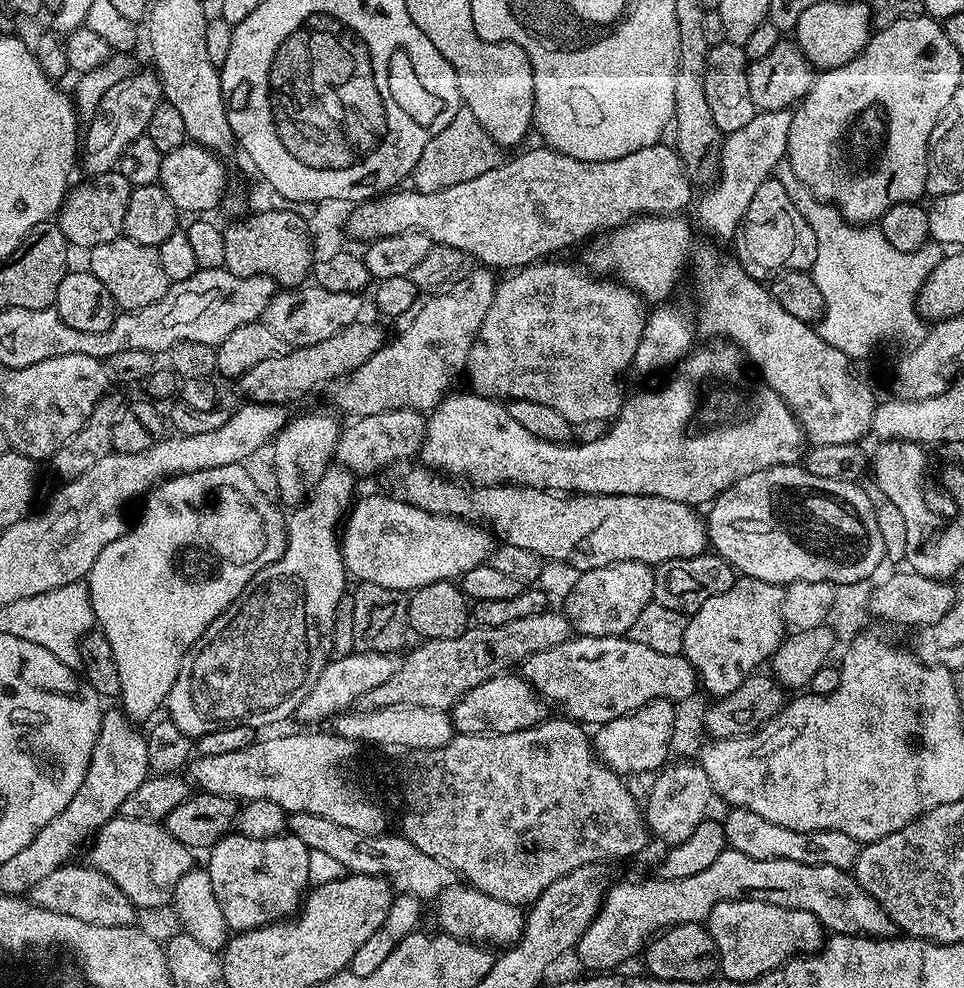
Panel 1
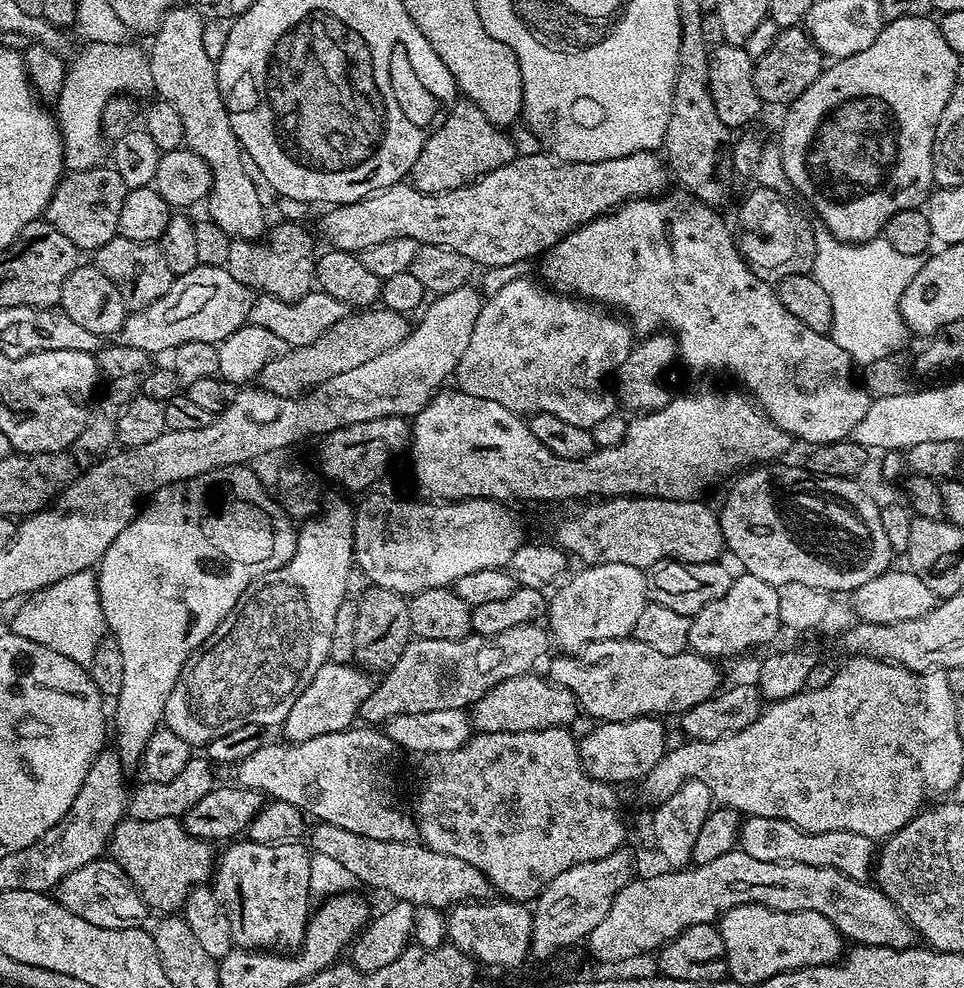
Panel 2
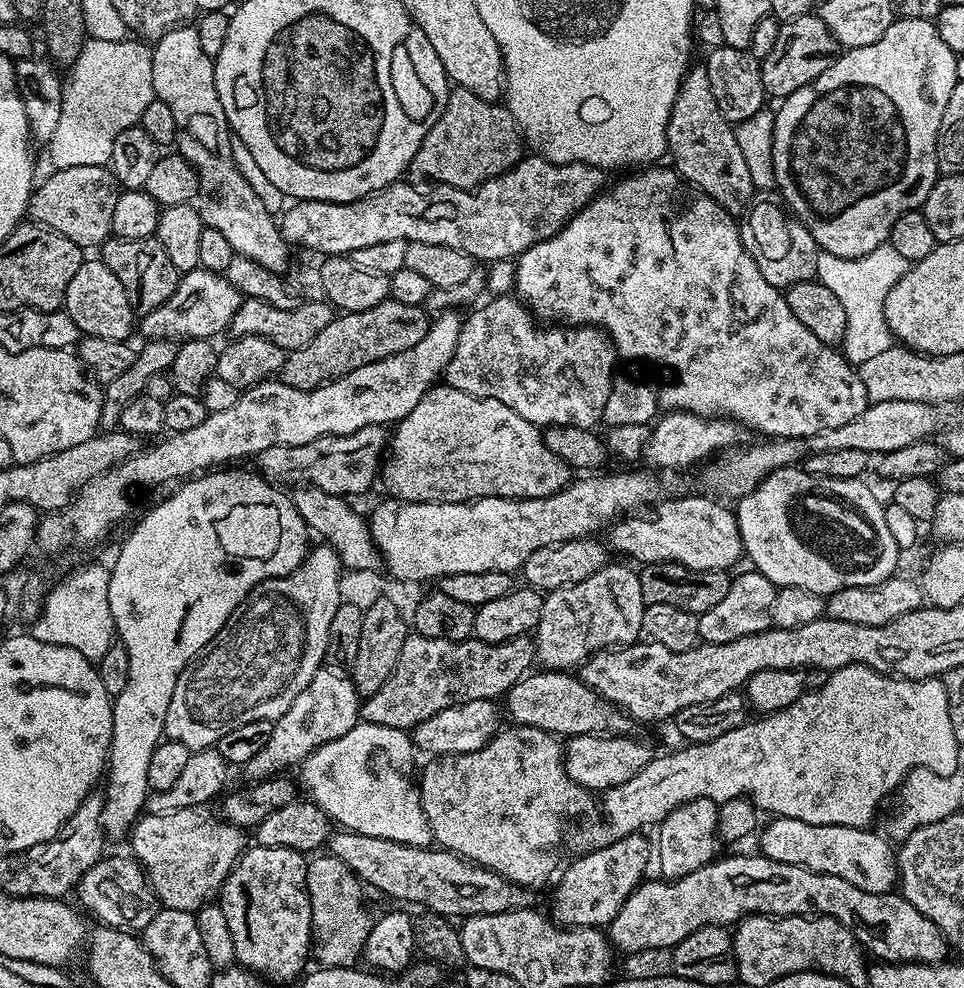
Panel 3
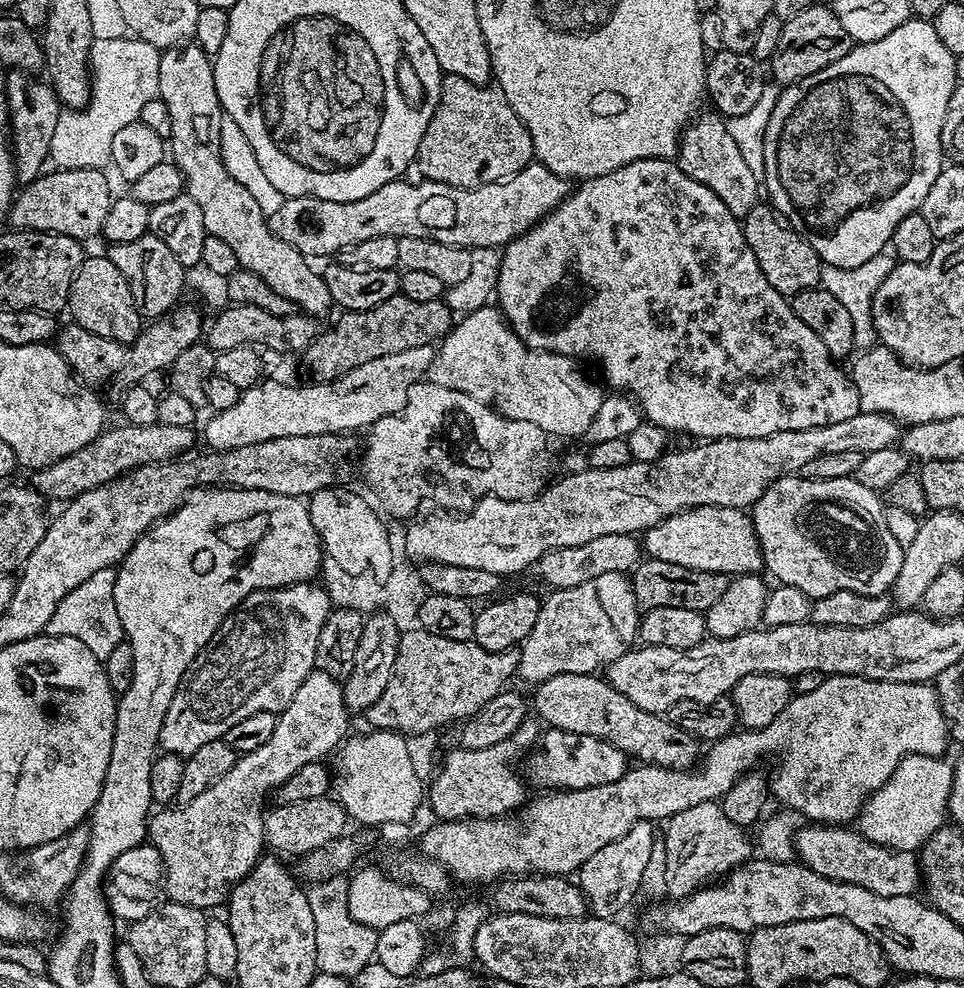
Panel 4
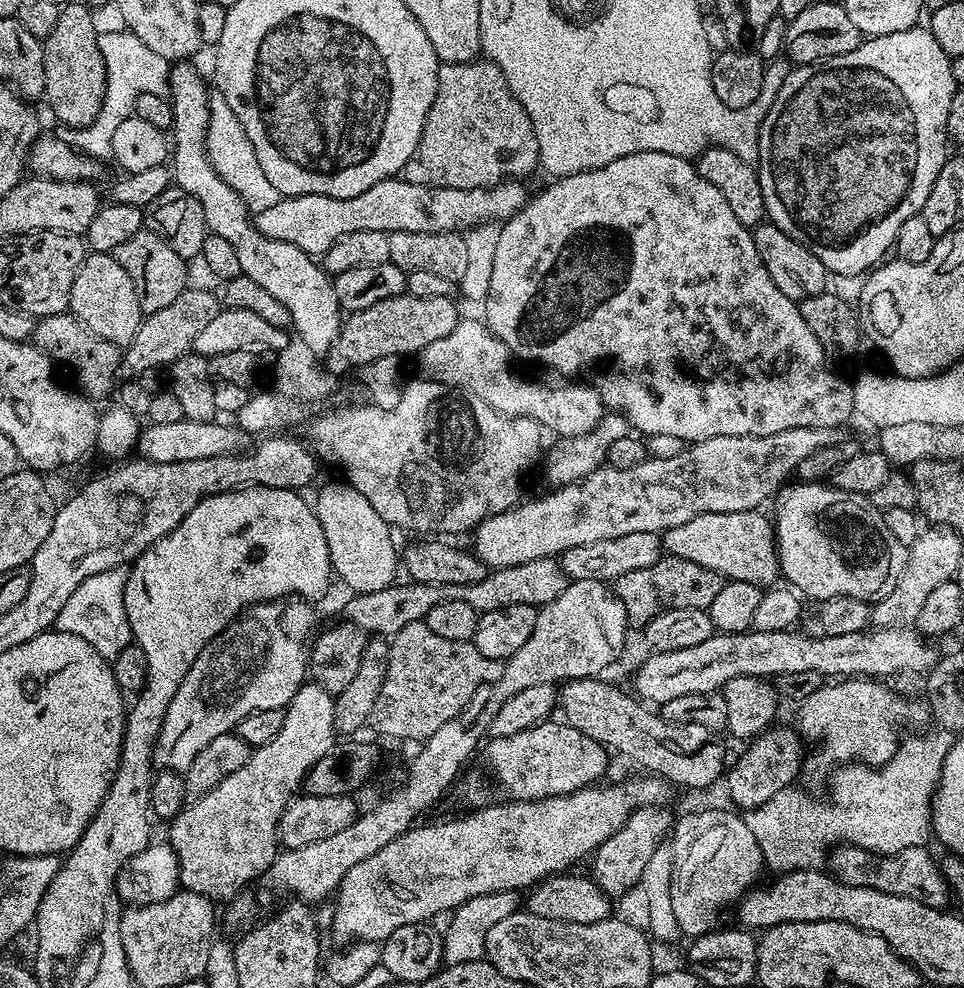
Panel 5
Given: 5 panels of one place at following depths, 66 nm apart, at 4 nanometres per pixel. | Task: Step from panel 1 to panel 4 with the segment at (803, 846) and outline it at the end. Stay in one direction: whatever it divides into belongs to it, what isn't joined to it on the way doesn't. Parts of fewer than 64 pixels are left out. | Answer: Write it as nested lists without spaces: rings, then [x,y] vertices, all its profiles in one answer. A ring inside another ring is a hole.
[[[809,823],[796,833],[795,855],[814,874],[838,882],[850,882],[850,886],[862,886],[879,896],[894,898],[915,893],[916,883],[921,883],[922,872],[918,867],[916,852],[903,852],[870,842],[858,830],[835,824]]]

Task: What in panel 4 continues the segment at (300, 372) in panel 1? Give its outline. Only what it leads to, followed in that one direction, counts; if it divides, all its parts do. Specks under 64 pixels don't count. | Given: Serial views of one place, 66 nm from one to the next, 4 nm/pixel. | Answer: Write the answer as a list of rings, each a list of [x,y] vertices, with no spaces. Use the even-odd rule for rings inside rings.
[[[399,294],[370,306],[365,312],[341,311],[332,328],[325,327],[316,340],[302,353],[313,381],[327,382],[342,378],[362,362],[398,354],[398,350],[414,350],[414,346],[435,345],[452,331],[454,313],[443,299],[434,302],[414,302]]]

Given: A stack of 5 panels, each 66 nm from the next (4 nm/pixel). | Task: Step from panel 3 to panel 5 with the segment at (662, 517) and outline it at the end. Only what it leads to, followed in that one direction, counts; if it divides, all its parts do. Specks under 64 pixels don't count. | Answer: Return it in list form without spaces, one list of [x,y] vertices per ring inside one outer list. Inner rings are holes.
[[[763,511],[755,512],[707,512],[698,514],[698,518],[690,518],[690,522],[682,522],[682,526],[674,526],[663,533],[662,548],[667,555],[686,558],[690,562],[698,562],[698,566],[706,566],[728,580],[750,582],[761,586],[772,586],[780,576],[780,559],[776,553],[776,529],[773,521],[763,516]]]

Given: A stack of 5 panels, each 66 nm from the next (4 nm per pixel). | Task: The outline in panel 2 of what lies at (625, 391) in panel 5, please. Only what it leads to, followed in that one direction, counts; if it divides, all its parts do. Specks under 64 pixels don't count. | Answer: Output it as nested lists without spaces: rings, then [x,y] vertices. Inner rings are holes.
[[[665,191],[659,198],[628,200],[613,212],[607,212],[596,220],[589,220],[581,228],[575,228],[566,238],[562,238],[553,248],[549,248],[539,257],[541,276],[539,279],[553,292],[571,294],[573,297],[595,302],[605,309],[615,310],[622,314],[623,319],[631,324],[632,331],[637,337],[651,336],[661,330],[667,330],[674,334],[678,356],[682,364],[684,360],[685,366],[693,368],[696,372],[729,372],[741,384],[739,387],[763,408],[764,413],[783,432],[787,432],[797,441],[805,440],[808,446],[815,446],[849,439],[854,426],[858,426],[858,422],[862,422],[862,417],[866,415],[870,403],[870,393],[857,377],[856,380],[852,377],[854,365],[846,354],[846,350],[842,350],[842,346],[838,346],[838,342],[834,342],[831,335],[815,332],[802,326],[802,322],[798,322],[798,318],[794,318],[794,314],[790,314],[790,310],[786,310],[786,306],[782,306],[775,287],[769,281],[758,278],[758,274],[754,274],[754,270],[750,270],[750,266],[740,254],[738,240],[733,229],[732,232],[728,229],[727,222],[716,213],[719,211],[713,205],[704,204],[690,192],[672,191]]]

